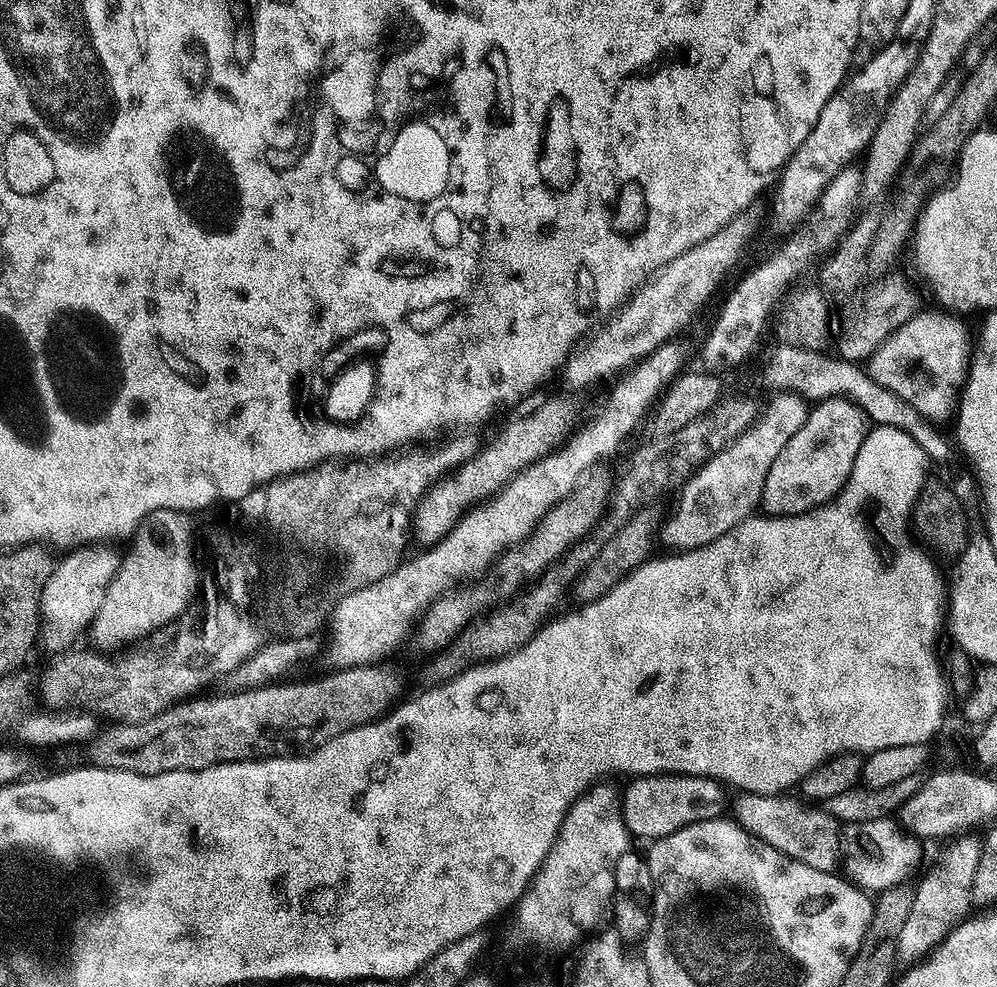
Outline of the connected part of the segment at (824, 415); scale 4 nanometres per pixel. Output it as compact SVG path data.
M845 398L819 401L809 411L806 422L798 426L798 434L770 462L760 508L769 516L797 516L827 503L848 481L854 458L858 458L858 450L869 431L868 415L855 401Z

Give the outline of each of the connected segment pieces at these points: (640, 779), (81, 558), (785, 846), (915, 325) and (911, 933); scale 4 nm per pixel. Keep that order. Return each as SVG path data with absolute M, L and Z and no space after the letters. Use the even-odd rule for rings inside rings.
M657 774L655 776L638 776L627 781L628 789L623 789L620 798L620 813L624 815L624 824L633 837L641 836L644 842L660 840L666 834L674 834L674 830L682 830L682 826L690 826L694 822L706 822L725 815L725 785L709 776L686 776L683 774Z
M107 543L103 544L89 544L83 548L76 548L72 551L69 551L67 554L61 555L64 556L61 560L57 559L55 561L54 567L52 569L52 573L50 574L50 578L46 578L46 586L42 586L42 594L40 595L40 634L38 637L39 643L42 645L44 644L44 648L48 652L52 652L51 654L59 654L62 652L67 652L69 649L73 647L72 644L75 642L76 639L79 638L80 635L87 633L89 631L92 619L96 617L98 614L98 606L102 606L102 598L106 598L106 590L110 586L110 582L114 578L114 574L118 570L118 566L120 565L122 556L121 553L118 551L115 552L115 547L109 546Z
M744 794L740 796L744 804L736 800L734 808L744 808L742 827L762 842L774 846L774 850L786 854L791 860L797 860L806 866L814 866L814 870L836 872L842 860L842 824L824 812L823 807L809 806L803 799L793 796Z
M921 310L910 318L894 334L886 338L868 357L866 370L886 390L894 390L898 398L906 398L918 414L936 426L943 420L951 421L964 391L964 379L968 377L968 365L974 351L974 340L968 337L968 328L959 315L948 310L927 312Z
M970 834L955 839L953 844L941 858L940 862L919 882L916 890L913 889L908 915L901 927L896 942L895 965L900 968L909 968L919 963L929 955L941 942L961 923L967 919L972 910L972 886L974 871L978 866L978 858L981 857L979 841L973 839Z

